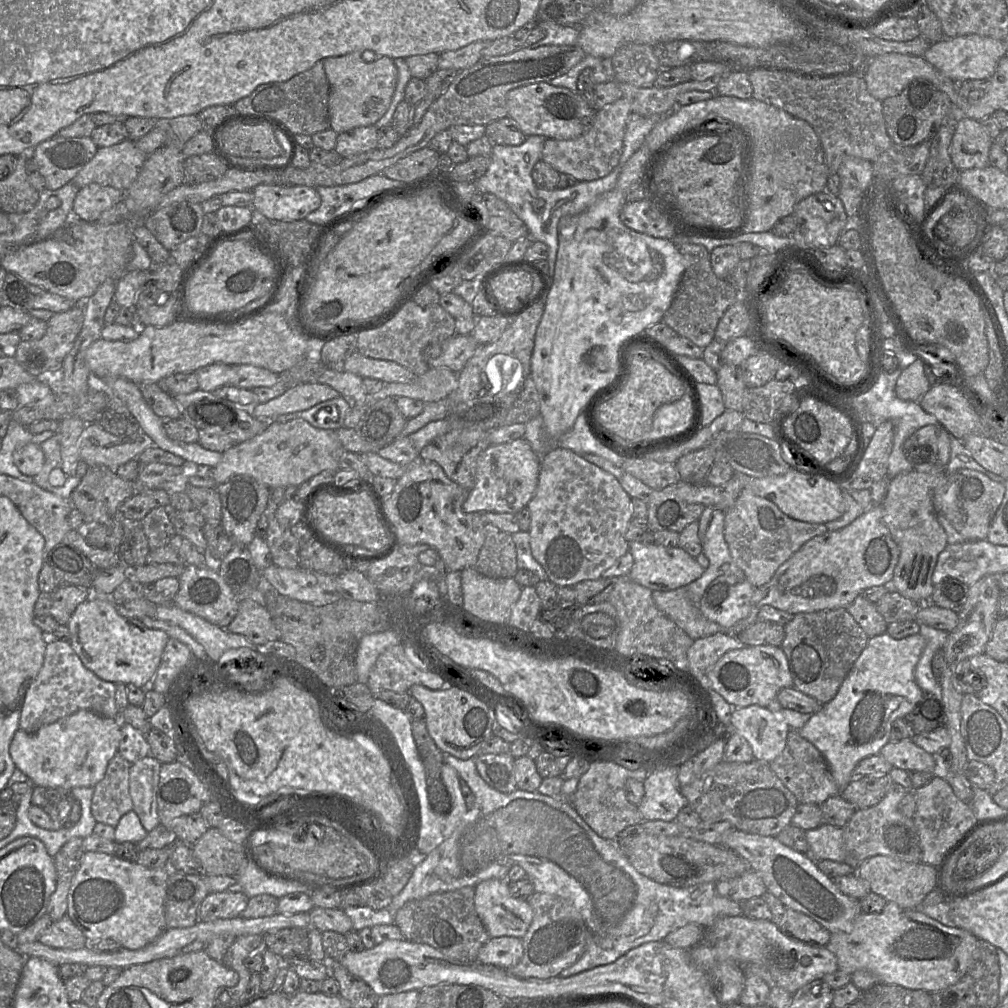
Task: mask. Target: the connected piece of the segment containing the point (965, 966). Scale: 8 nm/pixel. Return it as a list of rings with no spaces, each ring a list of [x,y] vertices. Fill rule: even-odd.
[[[887,902],[879,913],[861,913],[849,931],[831,933],[826,949],[837,958],[838,970],[852,975],[857,970],[868,970],[882,984],[899,985],[912,990],[933,993],[957,983],[973,963],[978,938],[969,931],[946,926],[915,909],[903,909]]]

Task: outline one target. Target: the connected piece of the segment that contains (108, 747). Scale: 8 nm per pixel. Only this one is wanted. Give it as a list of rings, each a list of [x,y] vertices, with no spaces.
[[[79,710],[45,725],[35,733],[18,729],[11,741],[9,753],[15,768],[23,772],[32,784],[44,788],[92,787],[100,782],[109,761],[118,753],[120,717],[107,718],[90,710]]]

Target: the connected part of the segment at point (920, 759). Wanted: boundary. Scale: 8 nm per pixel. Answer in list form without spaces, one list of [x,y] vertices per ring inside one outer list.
[[[911,738],[889,741],[879,755],[884,757],[894,768],[907,772],[926,772],[936,774],[938,761],[935,756],[917,746]]]

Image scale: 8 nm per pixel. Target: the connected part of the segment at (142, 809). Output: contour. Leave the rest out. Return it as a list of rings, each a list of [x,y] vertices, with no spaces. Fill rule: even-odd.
[[[146,756],[132,763],[129,772],[129,793],[132,811],[137,814],[147,832],[160,824],[157,812],[157,793],[161,763]]]

